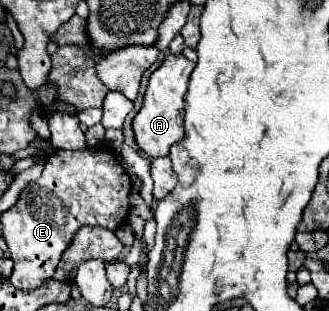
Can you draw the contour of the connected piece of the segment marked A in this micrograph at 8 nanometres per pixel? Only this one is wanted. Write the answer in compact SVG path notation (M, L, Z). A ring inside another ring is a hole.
M166 54L162 66L154 70L150 76L150 82L144 94L144 104L132 122L136 142L150 158L166 156L170 146L184 138L184 124L182 124L184 94L188 90L188 80L192 70L194 70L194 62L190 62L184 54Z

